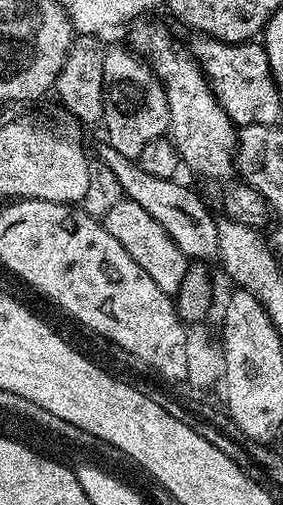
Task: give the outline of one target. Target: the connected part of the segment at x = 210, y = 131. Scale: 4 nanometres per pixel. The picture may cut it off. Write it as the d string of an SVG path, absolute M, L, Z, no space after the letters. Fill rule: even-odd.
M141 24L133 32L132 47L143 57L146 64L152 68L158 80L165 88L167 110L169 111L169 130L173 145L181 156L182 165L186 169L198 172L209 180L221 180L229 171L235 168L235 151L237 145L237 128L226 111L219 106L200 65L193 59L184 47L173 41L173 36L161 24Z

